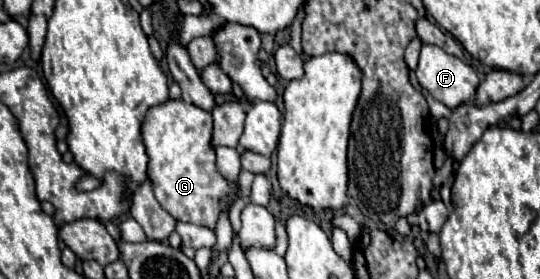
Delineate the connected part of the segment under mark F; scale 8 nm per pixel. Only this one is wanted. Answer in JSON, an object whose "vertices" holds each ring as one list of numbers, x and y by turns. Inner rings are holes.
{"vertices":[[423,44,421,48,421,56,419,56,419,66,417,66,417,80,419,84,439,102,443,102,449,108,457,108,469,100,475,98,475,90,479,84,479,76,477,72,465,64,461,58,447,54,445,50,441,50,439,46,433,44]]}

